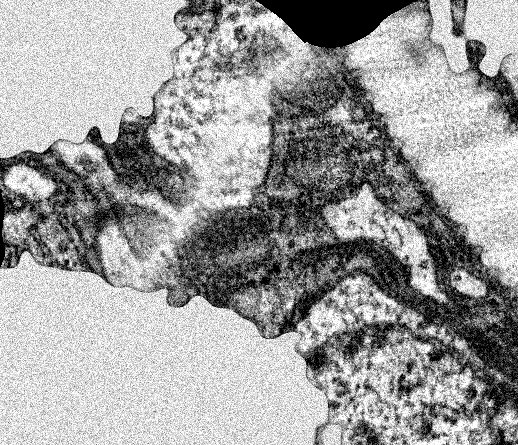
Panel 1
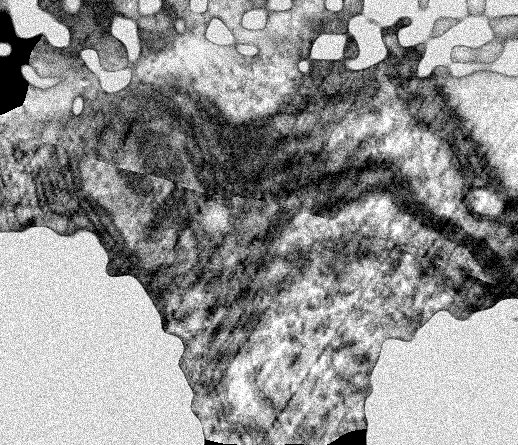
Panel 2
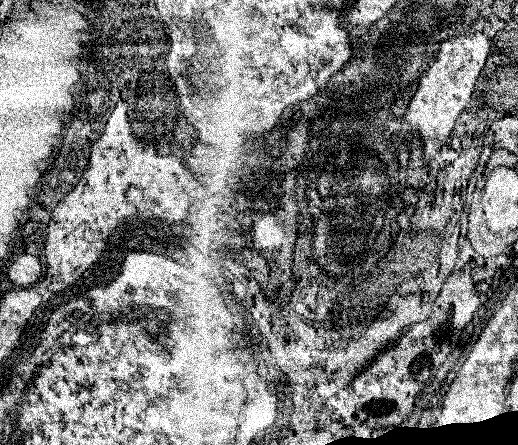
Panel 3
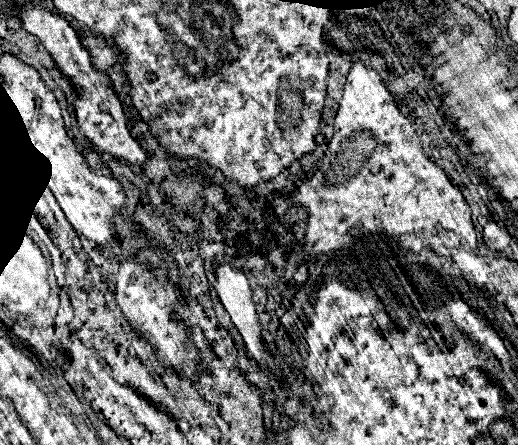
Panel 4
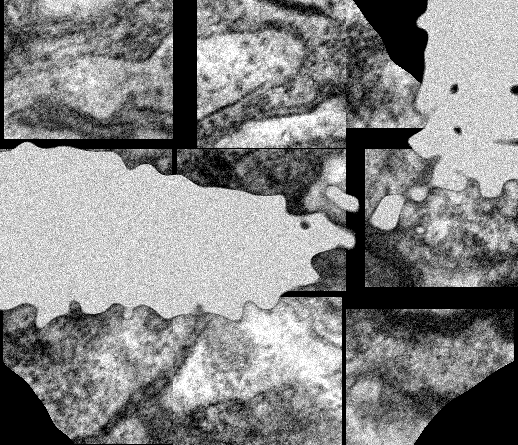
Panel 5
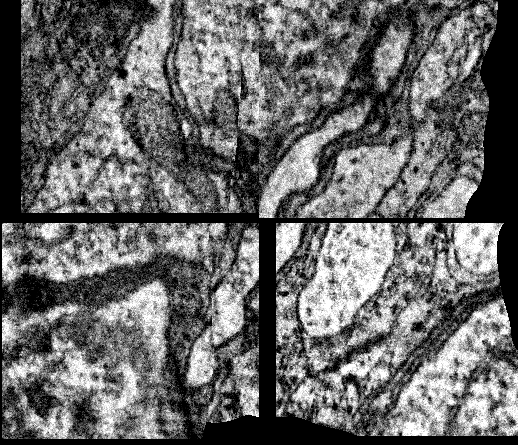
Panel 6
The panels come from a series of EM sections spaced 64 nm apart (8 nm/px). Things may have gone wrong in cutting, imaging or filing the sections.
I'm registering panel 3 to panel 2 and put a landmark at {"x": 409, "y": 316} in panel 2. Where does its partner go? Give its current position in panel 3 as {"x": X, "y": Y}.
{"x": 89, "y": 385}

